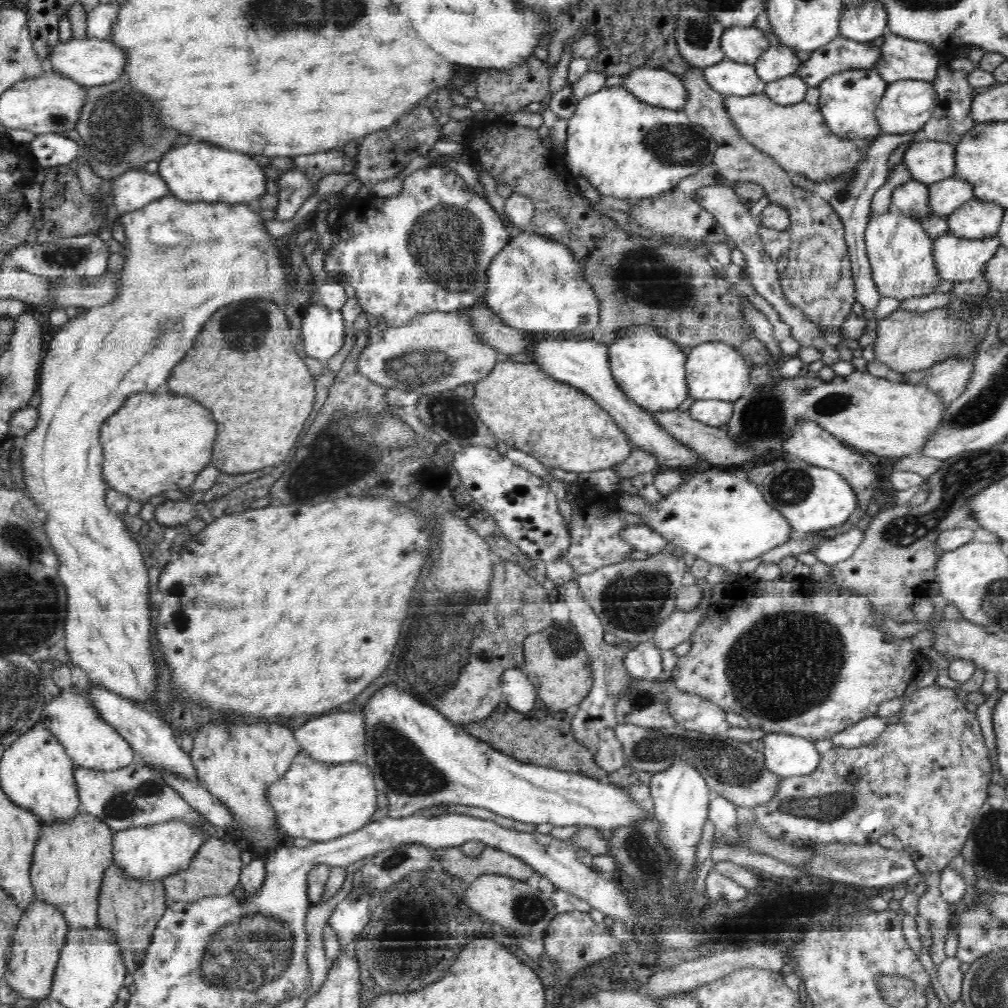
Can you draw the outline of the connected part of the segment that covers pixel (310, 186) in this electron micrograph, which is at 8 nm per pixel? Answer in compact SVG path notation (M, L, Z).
M343 149L328 150L328 152L308 154L301 157L292 157L294 168L288 172L281 172L278 178L278 206L275 208L278 221L290 221L296 217L300 208L313 194L316 194L316 186L322 178L332 174L355 173L355 160L349 158Z

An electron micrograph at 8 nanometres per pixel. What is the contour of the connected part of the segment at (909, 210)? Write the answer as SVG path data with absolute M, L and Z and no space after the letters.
M906 182L892 193L891 205L895 211L913 219L930 217L932 211L928 207L929 190L924 183Z

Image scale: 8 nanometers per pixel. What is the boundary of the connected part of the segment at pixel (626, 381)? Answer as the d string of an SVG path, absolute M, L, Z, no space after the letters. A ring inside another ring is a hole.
M632 326L630 330L632 334L622 334L618 340L607 345L610 351L611 373L615 381L628 398L649 413L675 411L689 396L685 370L687 353L675 342L660 336L660 332L648 330L648 326L640 326L640 330L634 330Z

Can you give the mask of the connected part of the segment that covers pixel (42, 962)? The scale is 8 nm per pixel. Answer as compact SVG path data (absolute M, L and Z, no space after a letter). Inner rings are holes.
M35 899L24 910L13 935L12 954L9 957L4 978L12 990L19 992L20 998L40 1001L50 997L57 959L60 958L60 950L64 946L69 927L65 915L57 904Z

